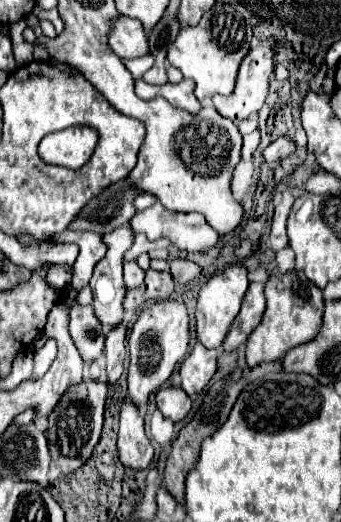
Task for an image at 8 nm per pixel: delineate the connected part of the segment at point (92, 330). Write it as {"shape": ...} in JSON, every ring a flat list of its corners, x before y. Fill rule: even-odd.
{"shape":[[67,284,63,288,61,302,69,308,69,334,85,362,95,360,103,352,105,336,101,332,101,322,93,316,93,306,77,304,77,290]]}

